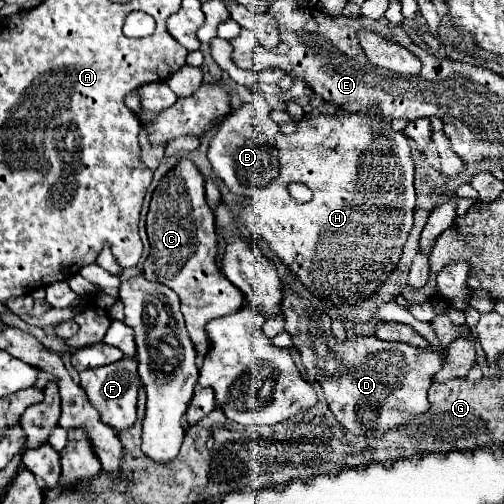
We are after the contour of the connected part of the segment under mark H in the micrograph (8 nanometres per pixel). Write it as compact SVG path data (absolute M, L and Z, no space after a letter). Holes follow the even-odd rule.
M342 110L336 112L334 116L308 116L302 118L298 122L298 130L294 134L278 134L276 136L276 150L278 150L278 162L280 162L280 174L268 184L268 188L260 188L254 192L254 196L246 198L242 212L240 212L240 222L246 226L246 230L250 232L252 242L266 242L266 246L282 260L282 264L292 272L292 276L296 280L300 280L312 294L322 296L326 300L330 300L334 306L354 306L364 302L366 298L370 298L372 294L376 294L376 290L388 280L390 272L396 268L396 264L390 262L398 262L400 260L400 250L406 244L408 232L412 228L412 216L414 216L414 200L416 200L416 192L414 192L414 162L412 162L412 148L410 148L410 140L404 138L404 132L394 132L390 128L390 122L368 122L364 118L360 118L358 114L344 114ZM290 182L302 182L306 184L314 198L306 204L298 204L290 194L288 194L288 184Z

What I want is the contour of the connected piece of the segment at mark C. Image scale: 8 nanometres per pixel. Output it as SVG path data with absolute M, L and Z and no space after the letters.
M180 160L180 164L168 172L154 190L146 232L150 240L150 254L142 264L142 274L146 280L160 282L178 294L194 350L198 356L206 356L210 340L204 326L214 318L236 314L246 304L246 298L216 264L218 234L214 226L214 212L204 200L204 178L190 160Z

